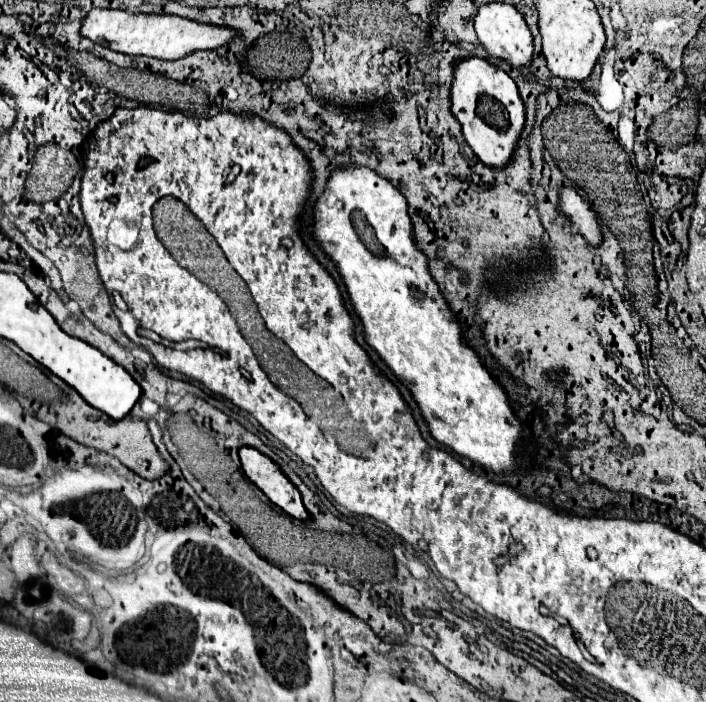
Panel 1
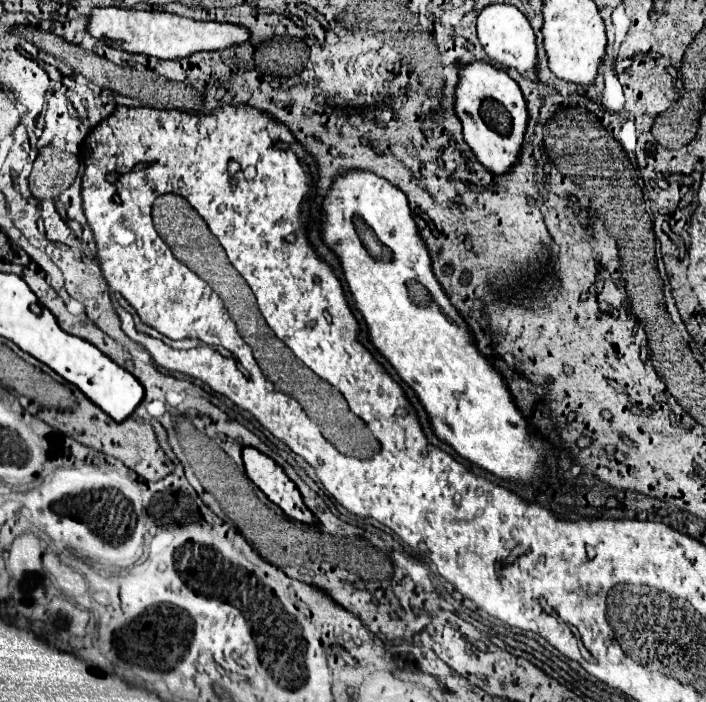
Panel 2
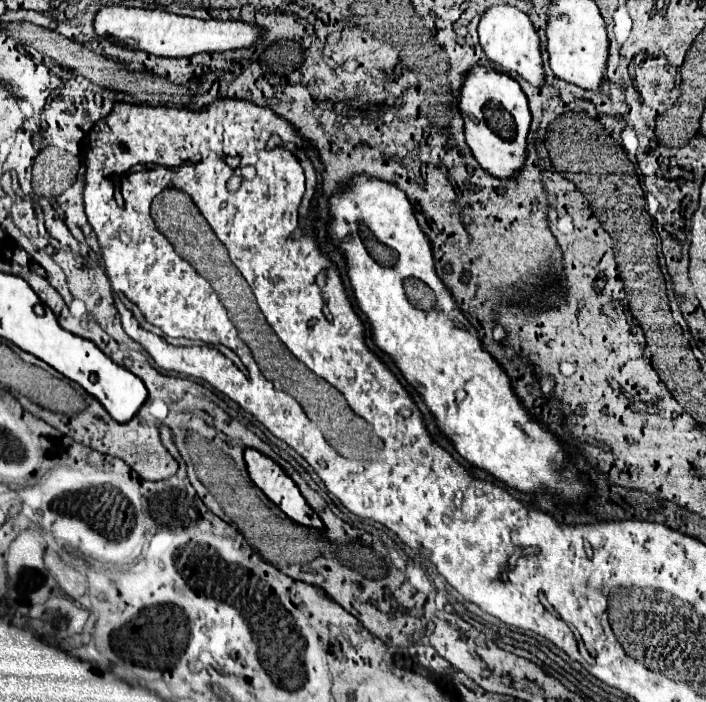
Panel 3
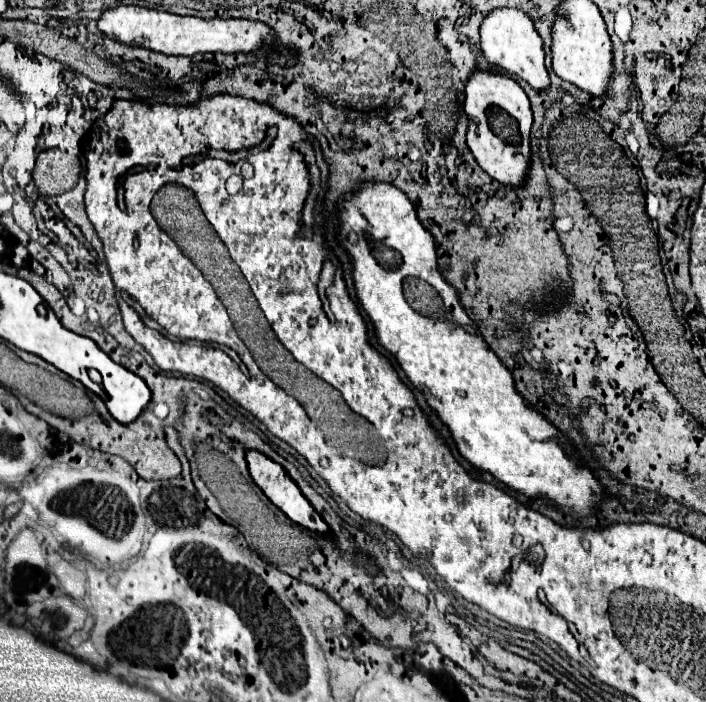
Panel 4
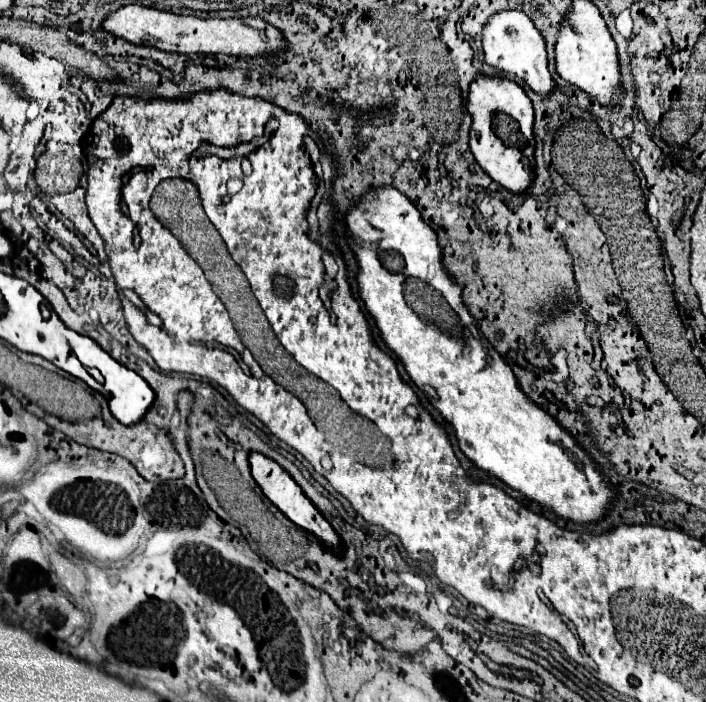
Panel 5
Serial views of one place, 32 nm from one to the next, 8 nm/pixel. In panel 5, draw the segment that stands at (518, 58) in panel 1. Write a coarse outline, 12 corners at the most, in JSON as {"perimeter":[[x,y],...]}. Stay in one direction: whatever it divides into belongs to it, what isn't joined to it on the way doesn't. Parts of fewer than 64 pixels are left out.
{"perimeter":[[520,10],[482,28],[486,62],[548,96],[546,44]]}

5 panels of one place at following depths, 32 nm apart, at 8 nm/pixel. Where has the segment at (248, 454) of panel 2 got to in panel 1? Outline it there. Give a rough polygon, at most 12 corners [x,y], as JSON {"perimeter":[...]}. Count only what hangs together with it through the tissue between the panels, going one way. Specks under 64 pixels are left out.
{"perimeter":[[248,446],[242,470],[292,518],[310,518],[296,486],[268,456]]}

